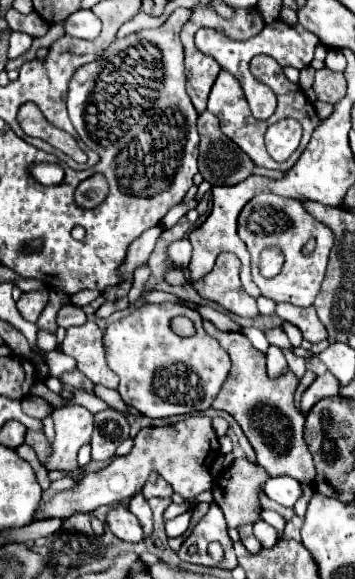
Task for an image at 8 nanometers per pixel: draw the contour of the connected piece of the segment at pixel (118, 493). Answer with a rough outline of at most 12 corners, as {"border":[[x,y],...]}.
{"border":[[212,418],[142,428],[130,454],[54,494],[34,520],[124,502],[150,472],[190,500],[212,488]]}

